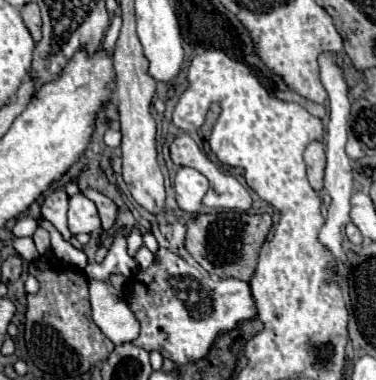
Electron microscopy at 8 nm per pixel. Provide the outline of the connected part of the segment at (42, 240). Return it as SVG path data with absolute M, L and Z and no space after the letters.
M38 227L33 235L33 241L35 243L36 249L40 255L46 254L50 249L50 235L42 227Z

